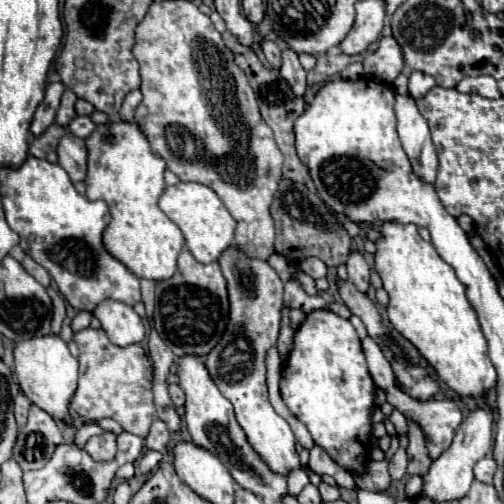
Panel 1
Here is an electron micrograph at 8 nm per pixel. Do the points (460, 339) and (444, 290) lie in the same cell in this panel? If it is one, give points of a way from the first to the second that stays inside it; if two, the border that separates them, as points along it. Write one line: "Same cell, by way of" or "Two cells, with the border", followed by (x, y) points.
Same cell, by way of (438, 306)

